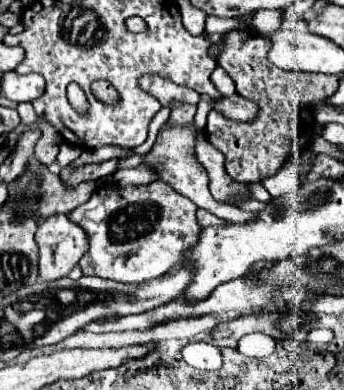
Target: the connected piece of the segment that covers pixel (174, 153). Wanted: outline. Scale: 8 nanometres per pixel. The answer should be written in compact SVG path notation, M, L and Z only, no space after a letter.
M196 126L190 128L162 128L158 134L158 140L154 144L154 148L150 150L150 154L146 156L146 164L158 166L160 172L160 180L168 182L170 186L174 186L180 194L184 194L186 198L190 198L194 204L198 204L200 208L212 212L214 216L222 218L222 220L230 220L230 222L246 222L246 218L252 218L252 212L244 212L232 204L222 204L216 202L208 190L208 174L202 170L202 166L194 160L190 162L190 158L194 156L194 138L196 138Z

